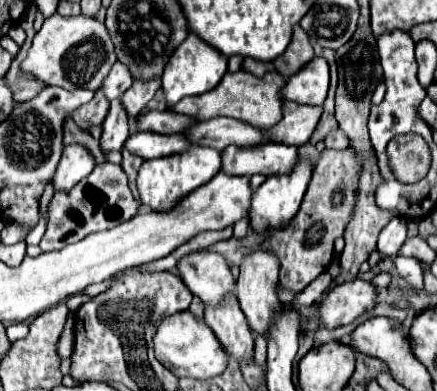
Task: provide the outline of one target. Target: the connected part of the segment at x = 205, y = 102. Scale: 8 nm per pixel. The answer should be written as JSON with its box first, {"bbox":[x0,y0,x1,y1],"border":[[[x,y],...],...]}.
{"bbox":[171,72,285,128],"border":[[[227,72],[221,82],[199,96],[189,96],[183,98],[181,102],[173,104],[171,110],[173,112],[181,112],[185,116],[191,116],[195,120],[209,120],[215,116],[229,116],[229,118],[237,118],[243,120],[247,124],[251,124],[253,128],[271,128],[281,120],[281,86],[285,84],[283,76],[277,72],[267,72],[265,76],[257,78],[249,72]]]}

